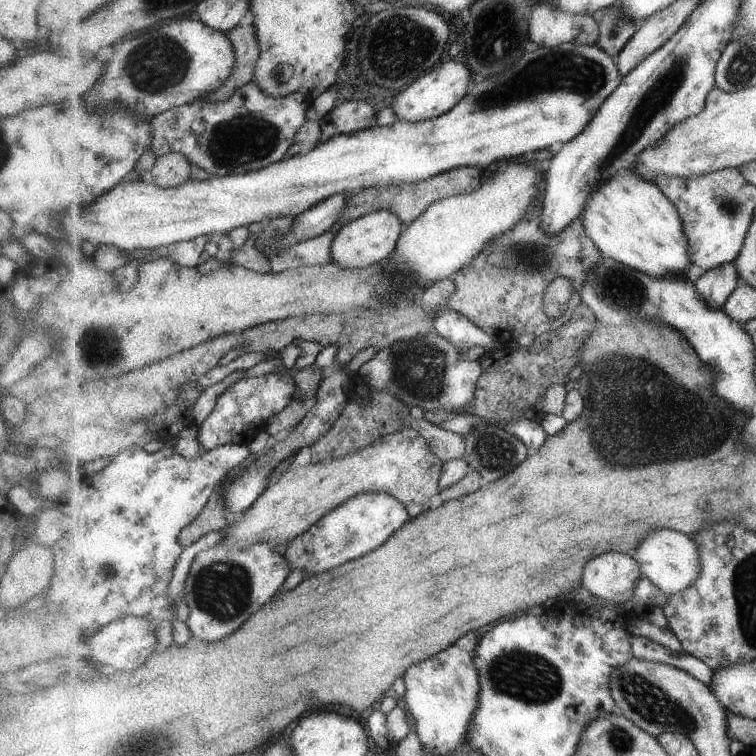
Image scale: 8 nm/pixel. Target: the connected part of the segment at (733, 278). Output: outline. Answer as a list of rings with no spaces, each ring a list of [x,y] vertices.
[[[733,261],[706,271],[694,283],[712,307],[721,308],[741,282],[736,262]]]

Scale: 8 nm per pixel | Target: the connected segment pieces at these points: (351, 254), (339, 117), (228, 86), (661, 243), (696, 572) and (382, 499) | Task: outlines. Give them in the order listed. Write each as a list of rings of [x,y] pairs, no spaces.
[[[380,210],[347,222],[336,228],[332,242],[332,256],[337,266],[343,269],[364,269],[391,258],[402,237],[402,220],[393,212]]]
[[[360,100],[343,101],[337,105],[323,120],[322,142],[337,135],[353,134],[358,130],[368,129],[377,118],[378,108],[369,102]]]
[[[248,19],[231,30],[228,36],[236,50],[236,63],[223,86],[206,99],[209,102],[229,98],[255,78],[256,64],[262,51],[255,25]]]
[[[621,170],[593,191],[581,218],[586,233],[601,252],[632,269],[655,278],[685,278],[693,263],[678,207],[654,180],[644,179],[635,171]]]
[[[673,529],[653,532],[637,552],[631,552],[631,556],[635,556],[641,563],[644,576],[668,595],[683,592],[696,583],[702,569],[698,544],[693,538],[685,536],[685,533],[673,532]]]
[[[367,492],[351,497],[347,502],[326,514],[305,534],[299,535],[283,550],[292,570],[305,570],[307,576],[329,572],[349,560],[361,558],[383,546],[399,528],[409,521],[407,507],[392,494]]]

